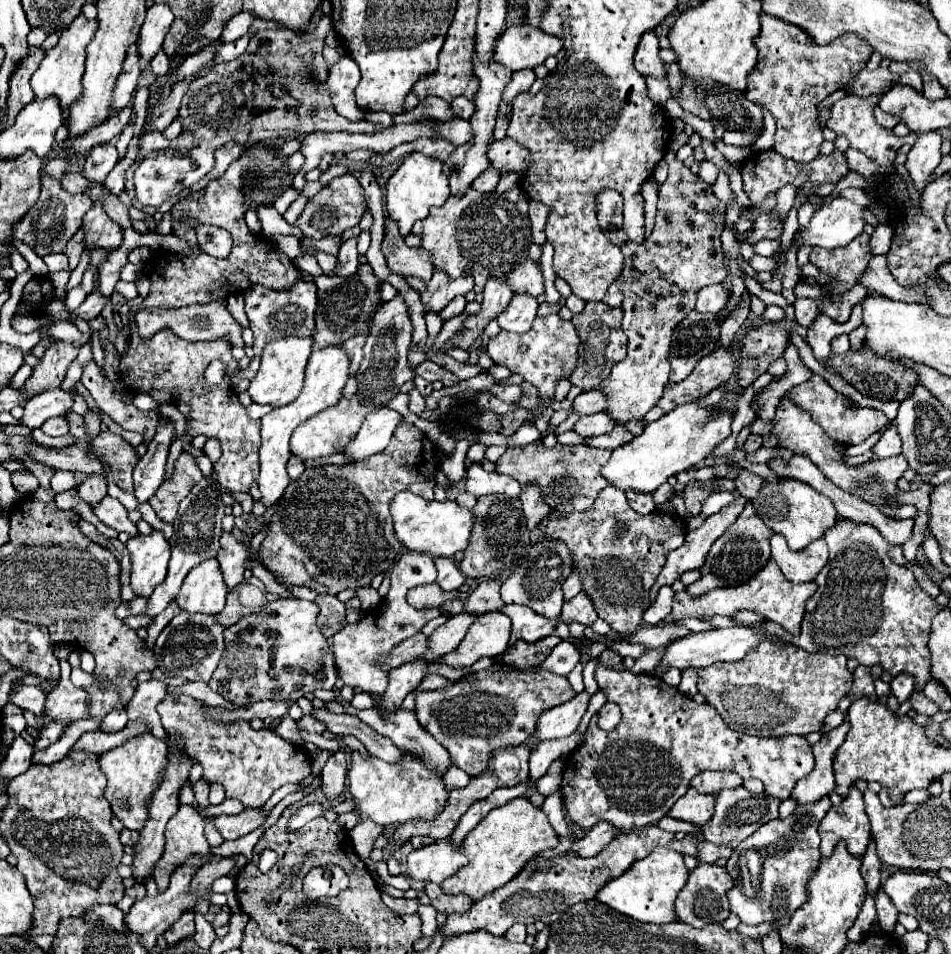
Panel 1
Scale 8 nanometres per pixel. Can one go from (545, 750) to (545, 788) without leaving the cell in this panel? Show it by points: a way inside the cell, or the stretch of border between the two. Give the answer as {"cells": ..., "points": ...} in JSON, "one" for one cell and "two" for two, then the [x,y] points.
{"cells":"two","points":[[534,781],[540,779],[540,777],[543,777],[546,774],[546,771],[550,768],[550,765],[554,761],[563,759]]}

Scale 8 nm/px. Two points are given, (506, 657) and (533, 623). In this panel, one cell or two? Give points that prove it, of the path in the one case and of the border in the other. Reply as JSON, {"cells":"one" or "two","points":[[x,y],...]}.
{"cells":"two","points":[[518,639],[523,639],[528,643],[535,643],[540,639],[544,639],[544,637],[555,635],[563,640]]}

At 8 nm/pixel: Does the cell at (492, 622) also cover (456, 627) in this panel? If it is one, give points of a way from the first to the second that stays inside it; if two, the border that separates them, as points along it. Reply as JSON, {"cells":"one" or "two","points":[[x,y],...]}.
{"cells":"two","points":[[435,662],[437,658],[443,657],[445,654],[451,653],[456,649],[460,641],[466,636],[468,629],[478,619],[478,616]]}

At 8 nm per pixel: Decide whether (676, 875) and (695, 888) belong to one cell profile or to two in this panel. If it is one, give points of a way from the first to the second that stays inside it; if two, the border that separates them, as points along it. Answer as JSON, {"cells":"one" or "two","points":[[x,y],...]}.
{"cells":"two","points":[[677,920],[675,910],[676,899],[678,898],[678,893],[680,893],[680,891],[684,888],[684,885],[686,885],[687,883],[689,871]]}

